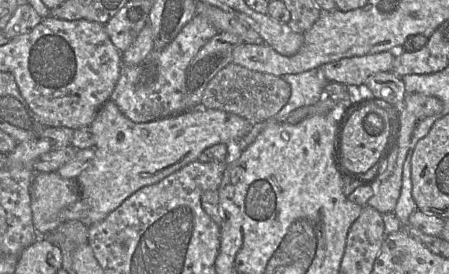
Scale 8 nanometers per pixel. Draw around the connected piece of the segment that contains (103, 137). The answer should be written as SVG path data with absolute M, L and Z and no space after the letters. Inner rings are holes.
M107 100L88 127L95 139L95 155L90 165L76 178L80 200L87 205L90 226L105 219L125 199L140 188L155 184L215 144L239 141L250 129L244 118L216 109L195 108L145 123L128 119L118 106Z

